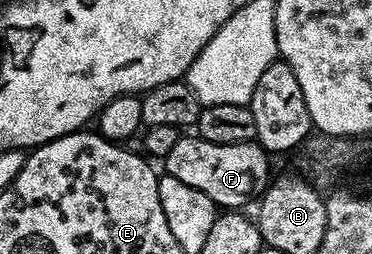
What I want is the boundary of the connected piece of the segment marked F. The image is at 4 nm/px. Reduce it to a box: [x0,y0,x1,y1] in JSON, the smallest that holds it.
[165,136,271,208]

